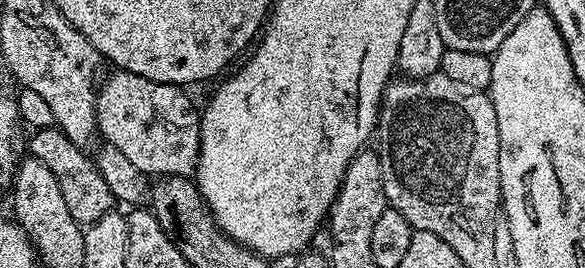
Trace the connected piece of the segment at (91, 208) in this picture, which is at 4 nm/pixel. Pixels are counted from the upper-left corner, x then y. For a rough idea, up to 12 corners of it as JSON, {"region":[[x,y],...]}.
{"region":[[58,127],[37,129],[26,152],[41,159],[78,225],[117,202],[94,160]]}

